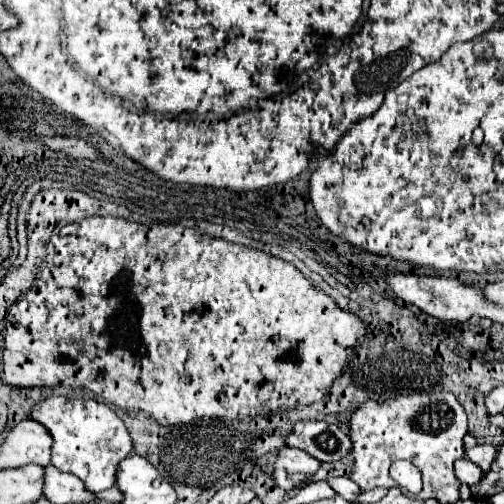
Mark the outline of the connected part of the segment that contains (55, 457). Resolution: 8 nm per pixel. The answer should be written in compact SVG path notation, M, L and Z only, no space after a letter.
M52 396L32 406L30 418L46 426L54 440L50 462L58 470L78 476L84 482L86 490L94 494L114 486L114 474L120 460L132 454L132 440L124 422L116 416L112 408L102 402Z

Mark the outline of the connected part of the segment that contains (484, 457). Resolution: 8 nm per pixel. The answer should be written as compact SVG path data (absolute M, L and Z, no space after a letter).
M482 444L482 446L474 446L474 448L466 448L466 456L468 460L472 460L474 464L478 464L484 472L490 470L490 462L496 456L496 448L490 444Z

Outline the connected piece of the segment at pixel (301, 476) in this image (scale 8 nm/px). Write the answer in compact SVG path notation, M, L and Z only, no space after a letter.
M282 446L276 450L272 478L280 488L292 490L294 486L302 484L308 476L312 476L318 466L320 462L316 458L310 458L310 454L290 446Z

